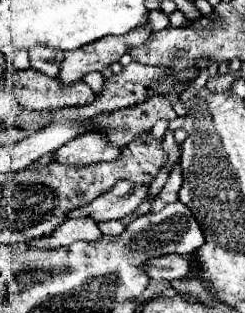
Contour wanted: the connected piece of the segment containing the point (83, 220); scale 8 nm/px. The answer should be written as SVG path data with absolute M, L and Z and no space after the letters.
M79 217L79 219L69 219L65 221L59 229L55 229L53 235L49 237L41 237L41 239L33 239L29 241L31 247L43 247L43 249L53 249L53 247L61 247L61 245L71 245L79 239L83 241L96 241L103 236L98 224L91 217Z

